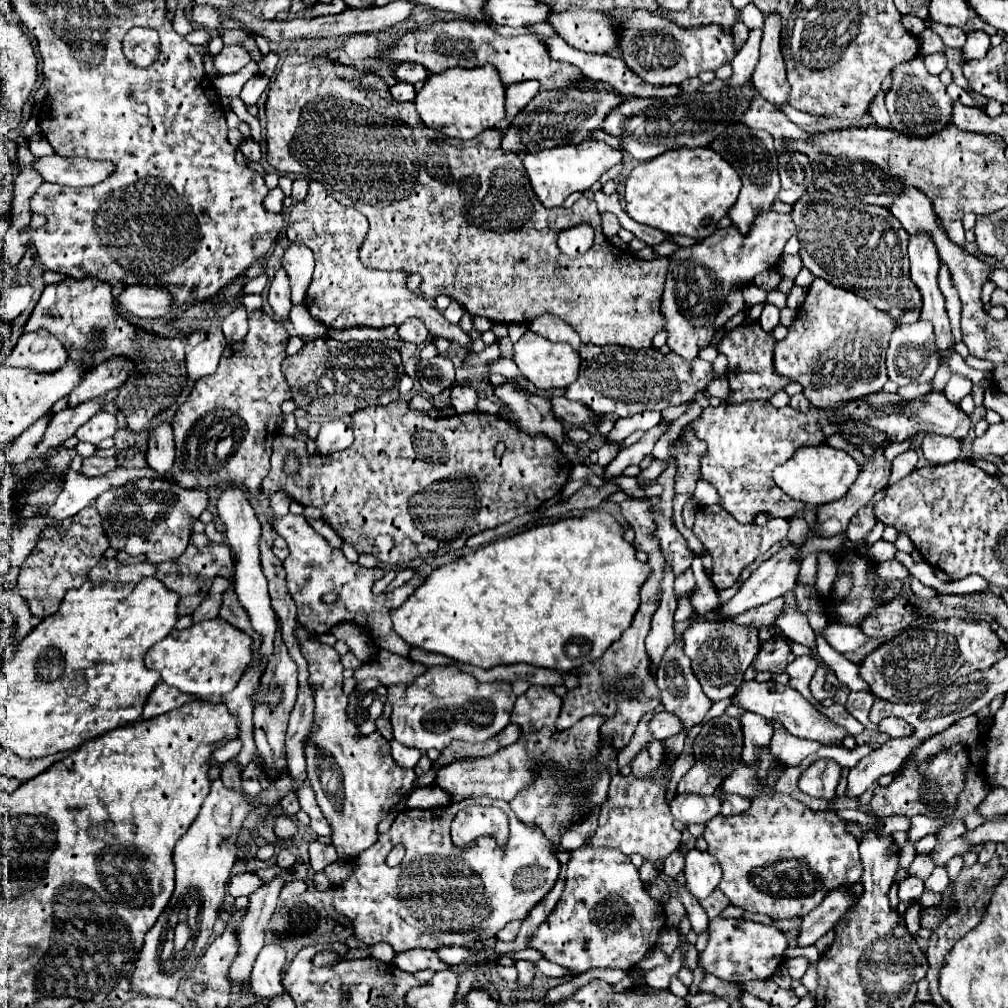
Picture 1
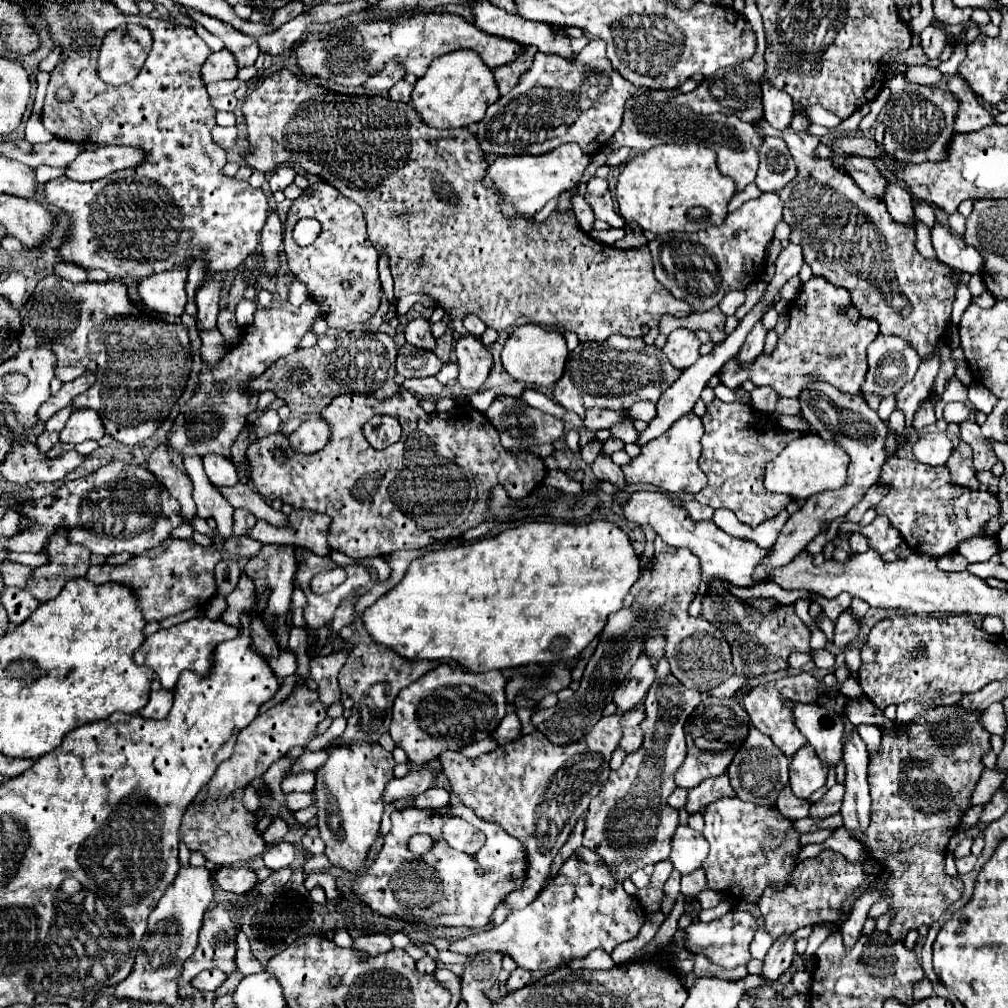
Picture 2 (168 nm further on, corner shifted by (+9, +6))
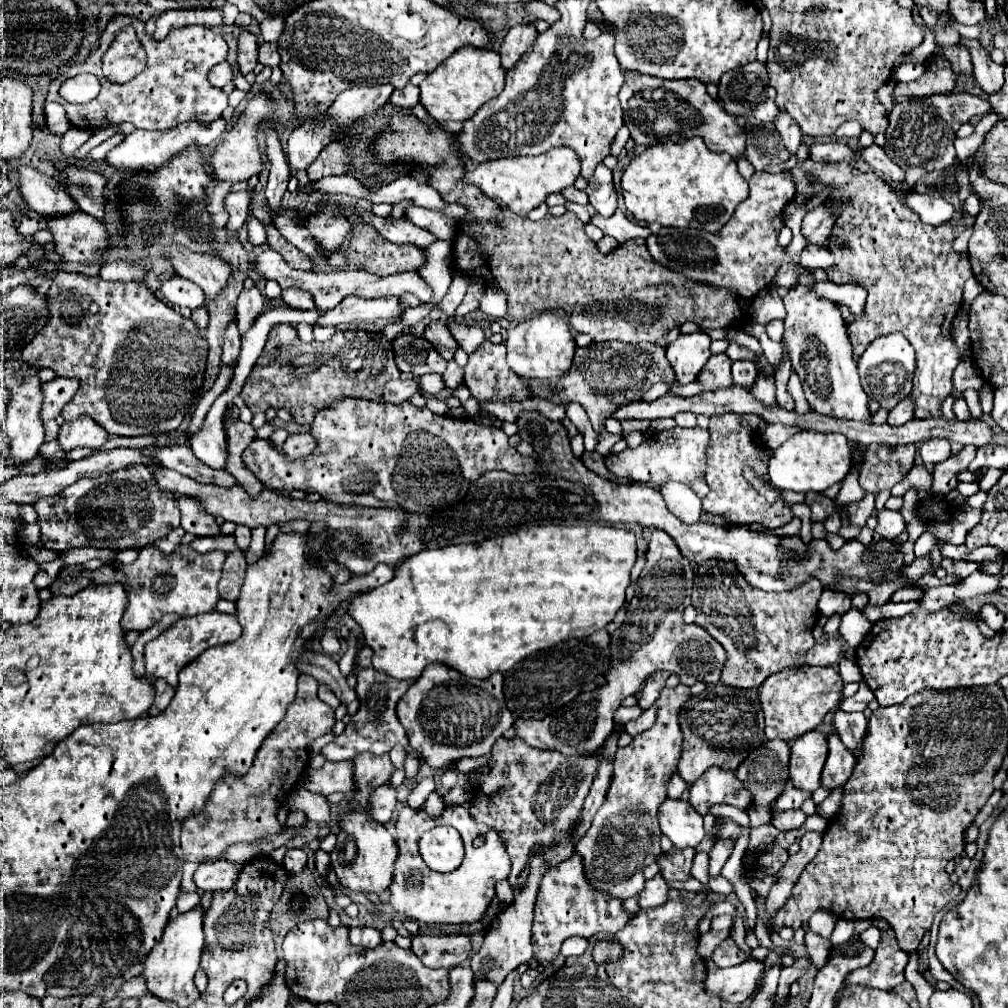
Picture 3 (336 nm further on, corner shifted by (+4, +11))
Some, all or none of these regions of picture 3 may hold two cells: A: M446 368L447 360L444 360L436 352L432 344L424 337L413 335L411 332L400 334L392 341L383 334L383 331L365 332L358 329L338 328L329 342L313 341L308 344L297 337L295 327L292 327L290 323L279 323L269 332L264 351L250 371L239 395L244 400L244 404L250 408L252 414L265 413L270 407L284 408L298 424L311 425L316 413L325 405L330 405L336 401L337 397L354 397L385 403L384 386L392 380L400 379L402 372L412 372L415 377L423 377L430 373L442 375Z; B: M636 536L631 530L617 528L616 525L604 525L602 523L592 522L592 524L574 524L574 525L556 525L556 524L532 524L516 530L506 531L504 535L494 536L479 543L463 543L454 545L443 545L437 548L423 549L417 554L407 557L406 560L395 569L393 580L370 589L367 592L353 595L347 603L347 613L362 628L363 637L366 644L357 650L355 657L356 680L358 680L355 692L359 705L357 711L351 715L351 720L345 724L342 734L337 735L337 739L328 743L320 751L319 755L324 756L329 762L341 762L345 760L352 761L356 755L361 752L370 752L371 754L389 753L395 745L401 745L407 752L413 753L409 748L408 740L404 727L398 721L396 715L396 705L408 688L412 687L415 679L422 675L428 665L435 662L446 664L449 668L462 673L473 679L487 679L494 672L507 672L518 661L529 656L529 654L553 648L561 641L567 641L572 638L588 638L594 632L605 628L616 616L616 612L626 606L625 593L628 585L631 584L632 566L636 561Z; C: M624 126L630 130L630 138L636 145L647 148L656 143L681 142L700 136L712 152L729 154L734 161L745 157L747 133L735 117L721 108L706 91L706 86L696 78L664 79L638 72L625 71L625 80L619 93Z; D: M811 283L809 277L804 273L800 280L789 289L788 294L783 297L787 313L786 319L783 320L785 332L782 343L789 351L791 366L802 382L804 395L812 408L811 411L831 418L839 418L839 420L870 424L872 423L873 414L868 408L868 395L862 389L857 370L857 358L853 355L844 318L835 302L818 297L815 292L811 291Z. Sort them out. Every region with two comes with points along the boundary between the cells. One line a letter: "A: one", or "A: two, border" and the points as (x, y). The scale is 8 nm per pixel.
A: two, border (393, 341), (391, 344), (393, 356), (395, 365), (400, 373)
B: two, border (367, 643), (374, 652), (371, 665), (376, 670), (383, 671), (397, 679), (414, 679)
C: one
D: one

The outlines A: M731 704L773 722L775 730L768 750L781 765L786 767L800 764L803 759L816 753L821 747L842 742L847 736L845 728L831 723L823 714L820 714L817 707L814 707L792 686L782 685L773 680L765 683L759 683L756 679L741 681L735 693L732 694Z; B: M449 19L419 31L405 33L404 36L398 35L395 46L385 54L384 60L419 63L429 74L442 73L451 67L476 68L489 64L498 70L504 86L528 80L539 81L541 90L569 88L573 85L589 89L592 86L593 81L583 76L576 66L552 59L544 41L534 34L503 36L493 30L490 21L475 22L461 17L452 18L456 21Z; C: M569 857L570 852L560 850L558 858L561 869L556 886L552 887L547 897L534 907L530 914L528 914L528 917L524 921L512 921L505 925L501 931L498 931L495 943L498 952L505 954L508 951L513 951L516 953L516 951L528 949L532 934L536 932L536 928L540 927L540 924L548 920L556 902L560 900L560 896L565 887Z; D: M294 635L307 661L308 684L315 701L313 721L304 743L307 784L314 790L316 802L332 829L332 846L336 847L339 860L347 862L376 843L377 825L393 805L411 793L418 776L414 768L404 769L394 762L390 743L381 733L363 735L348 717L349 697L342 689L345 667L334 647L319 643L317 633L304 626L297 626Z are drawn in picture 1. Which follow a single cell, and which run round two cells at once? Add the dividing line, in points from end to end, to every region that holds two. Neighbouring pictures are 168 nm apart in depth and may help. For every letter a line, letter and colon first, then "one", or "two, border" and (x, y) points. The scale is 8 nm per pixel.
A: two, border (773, 722), (780, 723), (791, 734), (810, 738), (825, 744)
B: one
C: two, border (521, 921), (519, 930), (513, 940), (496, 941)
D: one

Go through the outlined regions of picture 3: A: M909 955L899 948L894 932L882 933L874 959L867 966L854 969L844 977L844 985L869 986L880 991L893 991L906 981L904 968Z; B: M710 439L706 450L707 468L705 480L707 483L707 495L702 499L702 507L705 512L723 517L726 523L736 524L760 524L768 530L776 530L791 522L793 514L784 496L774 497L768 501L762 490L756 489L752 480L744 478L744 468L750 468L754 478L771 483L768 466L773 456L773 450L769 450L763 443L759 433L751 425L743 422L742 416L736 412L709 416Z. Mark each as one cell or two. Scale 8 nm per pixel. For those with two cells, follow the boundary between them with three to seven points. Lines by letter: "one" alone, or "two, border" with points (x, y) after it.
A: one
B: one

